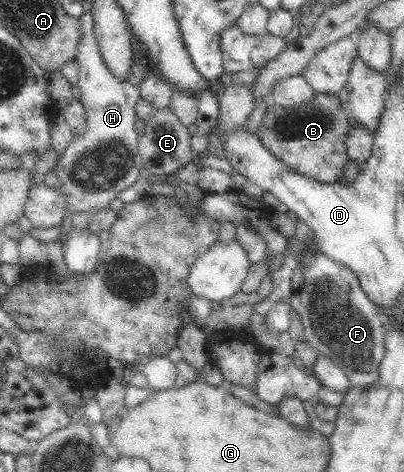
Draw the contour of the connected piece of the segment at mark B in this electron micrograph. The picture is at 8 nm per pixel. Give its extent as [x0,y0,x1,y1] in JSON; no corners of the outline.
[258,93,351,183]

